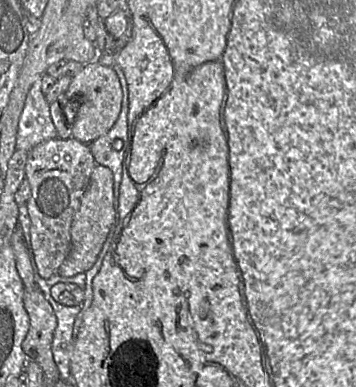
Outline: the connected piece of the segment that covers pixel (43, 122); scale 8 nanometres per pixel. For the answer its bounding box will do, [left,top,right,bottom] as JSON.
[16,80,58,152]

